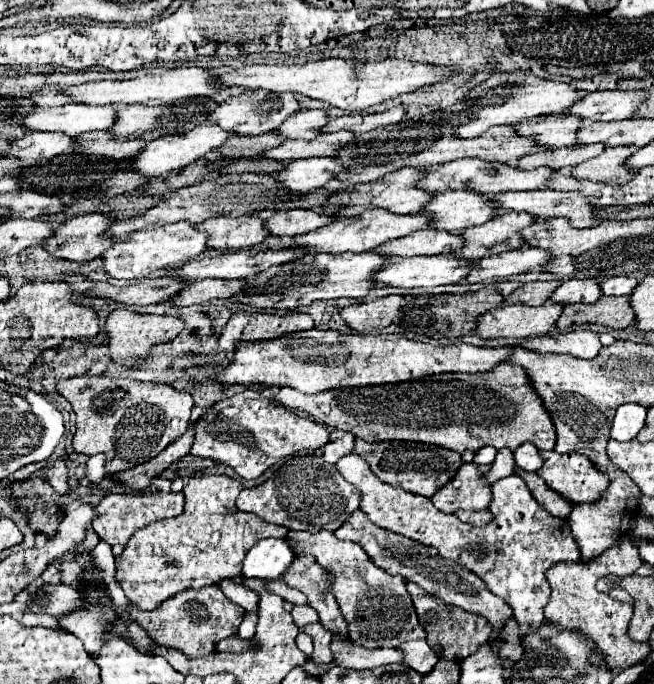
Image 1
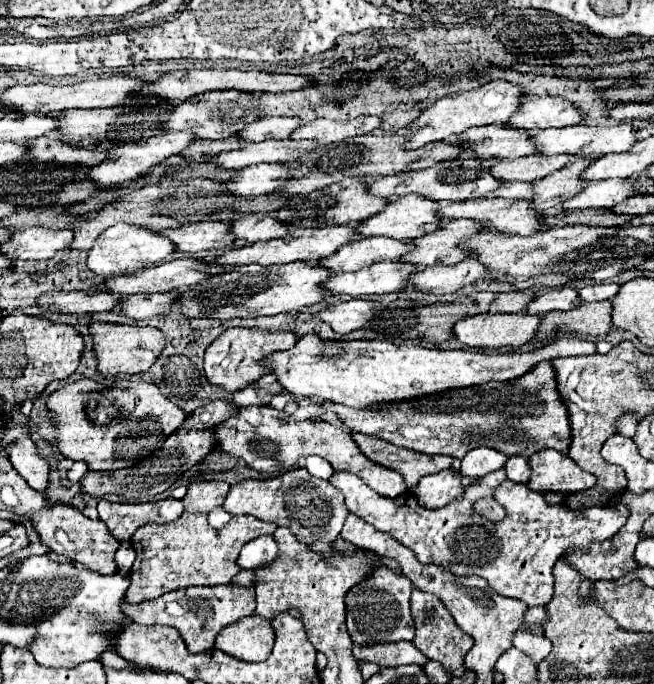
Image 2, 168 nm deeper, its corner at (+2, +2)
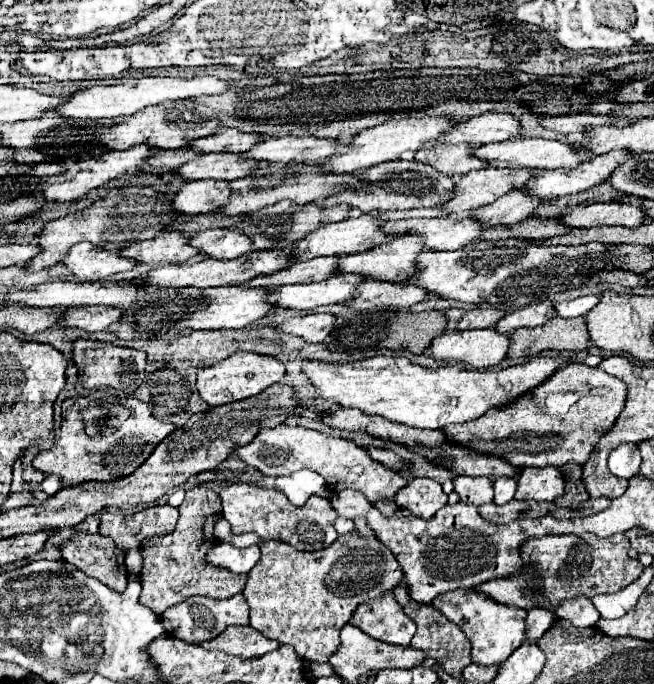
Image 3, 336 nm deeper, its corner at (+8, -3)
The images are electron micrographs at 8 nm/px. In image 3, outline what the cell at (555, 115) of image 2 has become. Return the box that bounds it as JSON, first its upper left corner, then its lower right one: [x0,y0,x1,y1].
[442,112,522,144]

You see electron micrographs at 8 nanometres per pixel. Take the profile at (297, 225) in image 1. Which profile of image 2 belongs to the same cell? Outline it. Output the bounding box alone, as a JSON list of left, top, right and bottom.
[230,213,288,245]

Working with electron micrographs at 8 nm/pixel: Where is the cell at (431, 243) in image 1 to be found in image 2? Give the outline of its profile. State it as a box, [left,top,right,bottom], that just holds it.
[316,237,412,271]

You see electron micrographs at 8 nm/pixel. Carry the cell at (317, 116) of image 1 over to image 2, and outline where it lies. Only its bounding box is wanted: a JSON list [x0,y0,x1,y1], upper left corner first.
[236,117,300,141]

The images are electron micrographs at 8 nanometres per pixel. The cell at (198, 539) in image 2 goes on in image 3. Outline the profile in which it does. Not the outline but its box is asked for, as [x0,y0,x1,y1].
[140,486,246,614]

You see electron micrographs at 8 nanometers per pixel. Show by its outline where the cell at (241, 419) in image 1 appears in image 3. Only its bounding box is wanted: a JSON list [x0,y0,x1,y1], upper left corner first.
[234,424,408,502]

